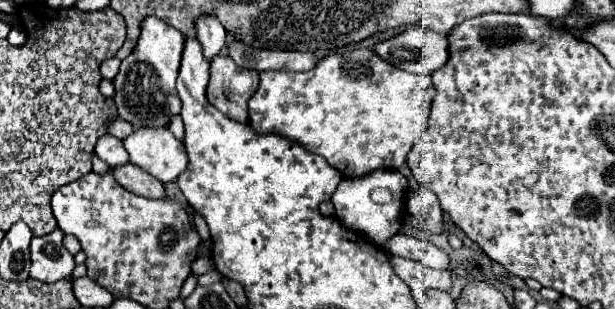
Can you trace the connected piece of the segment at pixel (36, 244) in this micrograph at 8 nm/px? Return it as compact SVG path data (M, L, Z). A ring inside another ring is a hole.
M57 228L47 236L31 240L31 278L51 284L73 274L77 264L63 246L63 236L65 234Z

